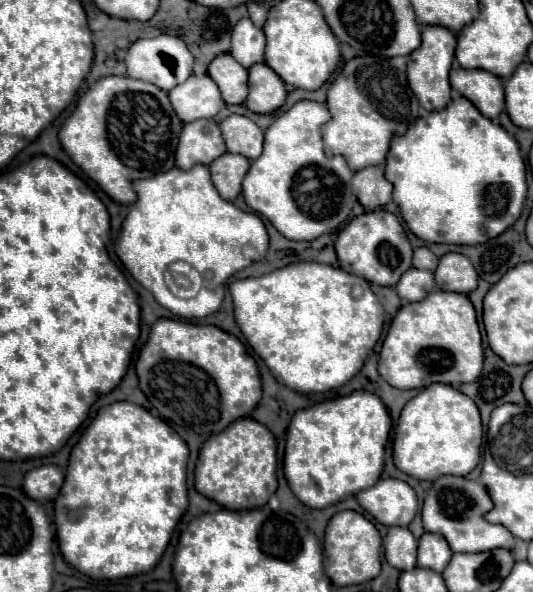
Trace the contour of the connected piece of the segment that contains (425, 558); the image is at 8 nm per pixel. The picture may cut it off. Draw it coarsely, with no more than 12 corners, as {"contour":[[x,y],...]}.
{"contour":[[424,533],[418,543],[418,567],[440,571],[452,549],[436,533]]}

